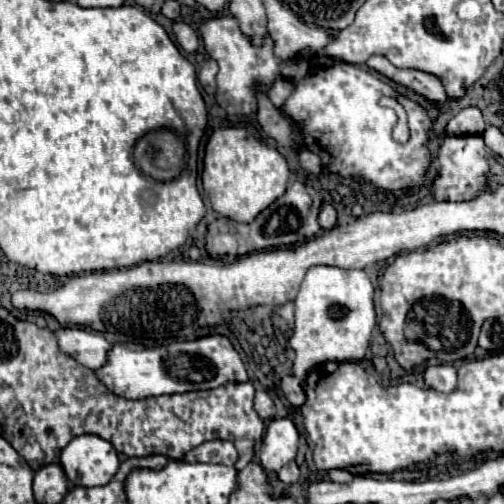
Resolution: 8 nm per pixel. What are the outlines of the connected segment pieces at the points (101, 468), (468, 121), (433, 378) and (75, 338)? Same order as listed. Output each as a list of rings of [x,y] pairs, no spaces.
[[[90,433],[74,437],[60,453],[60,465],[64,467],[72,485],[96,487],[106,485],[118,471],[120,459],[116,449]]]
[[[478,107],[460,109],[446,125],[446,135],[482,135],[486,129]]]
[[[428,365],[424,371],[424,383],[436,391],[450,393],[456,389],[456,369],[452,365]]]
[[[60,327],[54,333],[62,353],[74,357],[80,365],[86,365],[88,369],[98,369],[104,365],[110,343],[100,333],[86,333],[84,329],[68,327]]]

